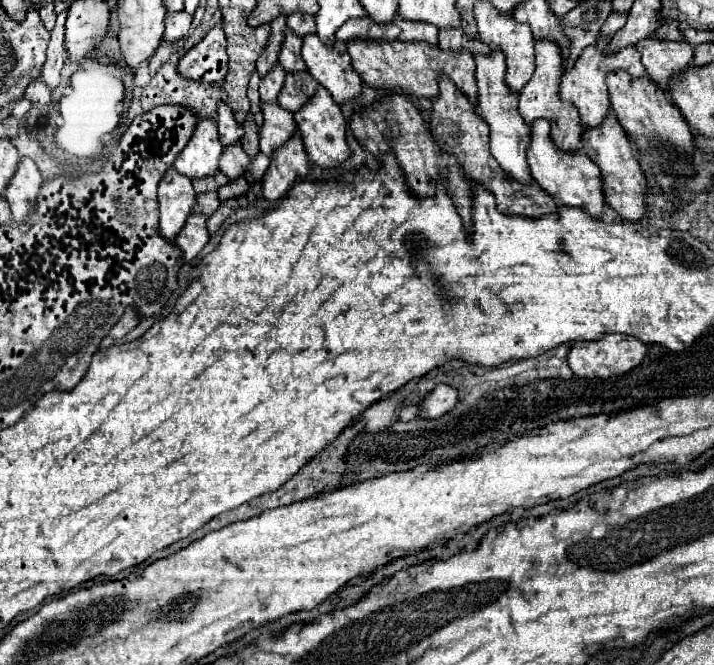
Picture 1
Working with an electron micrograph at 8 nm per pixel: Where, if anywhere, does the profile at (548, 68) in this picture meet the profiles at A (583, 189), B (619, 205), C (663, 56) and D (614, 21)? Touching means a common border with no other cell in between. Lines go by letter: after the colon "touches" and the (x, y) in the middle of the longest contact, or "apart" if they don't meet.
A: touches (551, 135)
B: touches (579, 138)
C: apart
D: apart

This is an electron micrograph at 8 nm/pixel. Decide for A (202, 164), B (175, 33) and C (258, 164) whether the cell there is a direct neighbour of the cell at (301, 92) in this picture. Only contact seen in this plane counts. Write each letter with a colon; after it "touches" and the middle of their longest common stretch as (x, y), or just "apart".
A: apart
B: apart
C: apart

